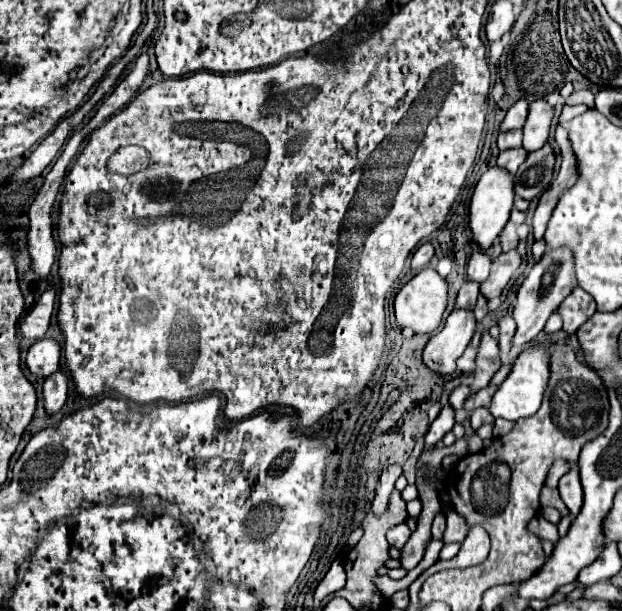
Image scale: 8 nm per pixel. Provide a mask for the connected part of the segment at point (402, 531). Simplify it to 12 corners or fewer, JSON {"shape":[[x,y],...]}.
{"shape":[[406,523],[388,531],[392,547],[402,549],[412,535]]}

